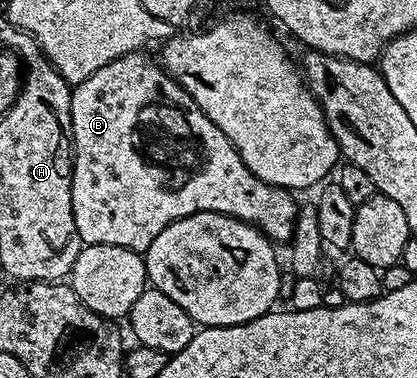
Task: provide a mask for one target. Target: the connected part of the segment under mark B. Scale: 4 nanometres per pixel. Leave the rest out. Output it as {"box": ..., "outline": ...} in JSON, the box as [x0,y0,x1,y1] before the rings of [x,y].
{"box":[70,49,298,253],"outline":[[[140,49],[129,50],[127,55],[110,61],[110,65],[102,65],[102,69],[98,69],[98,73],[86,77],[86,81],[72,87],[72,104],[70,105],[72,146],[74,148],[72,208],[74,209],[74,225],[80,234],[81,244],[114,245],[143,253],[154,241],[154,237],[158,237],[158,233],[162,233],[162,229],[166,229],[174,221],[186,218],[187,215],[203,211],[222,213],[240,219],[243,223],[250,223],[253,227],[259,227],[273,244],[281,245],[280,243],[286,242],[287,239],[289,242],[297,231],[298,202],[296,203],[295,197],[292,196],[295,194],[291,190],[275,187],[259,179],[242,161],[242,157],[236,152],[236,147],[228,140],[226,133],[222,133],[222,129],[218,129],[218,125],[214,125],[214,121],[210,121],[210,117],[206,117],[206,113],[202,113],[200,106],[190,97],[190,93],[186,93],[186,89],[182,89],[182,85],[176,82],[157,60],[155,63],[150,56],[143,55],[142,52],[143,50]]]}

